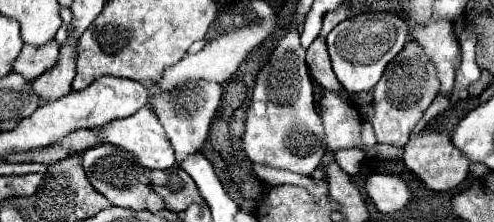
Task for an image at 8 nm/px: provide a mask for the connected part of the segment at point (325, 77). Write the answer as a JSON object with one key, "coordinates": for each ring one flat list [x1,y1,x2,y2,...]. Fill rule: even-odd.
{"coordinates":[[315,39,313,45,307,49,307,65,309,65,309,71,311,71,313,79,315,79,321,87,331,89,331,91,337,91,337,93,343,95,343,97,355,99,355,95,347,95,347,93,345,93,345,89,339,85,335,73,331,71,331,61,329,61,329,53,327,53,325,39]]}

